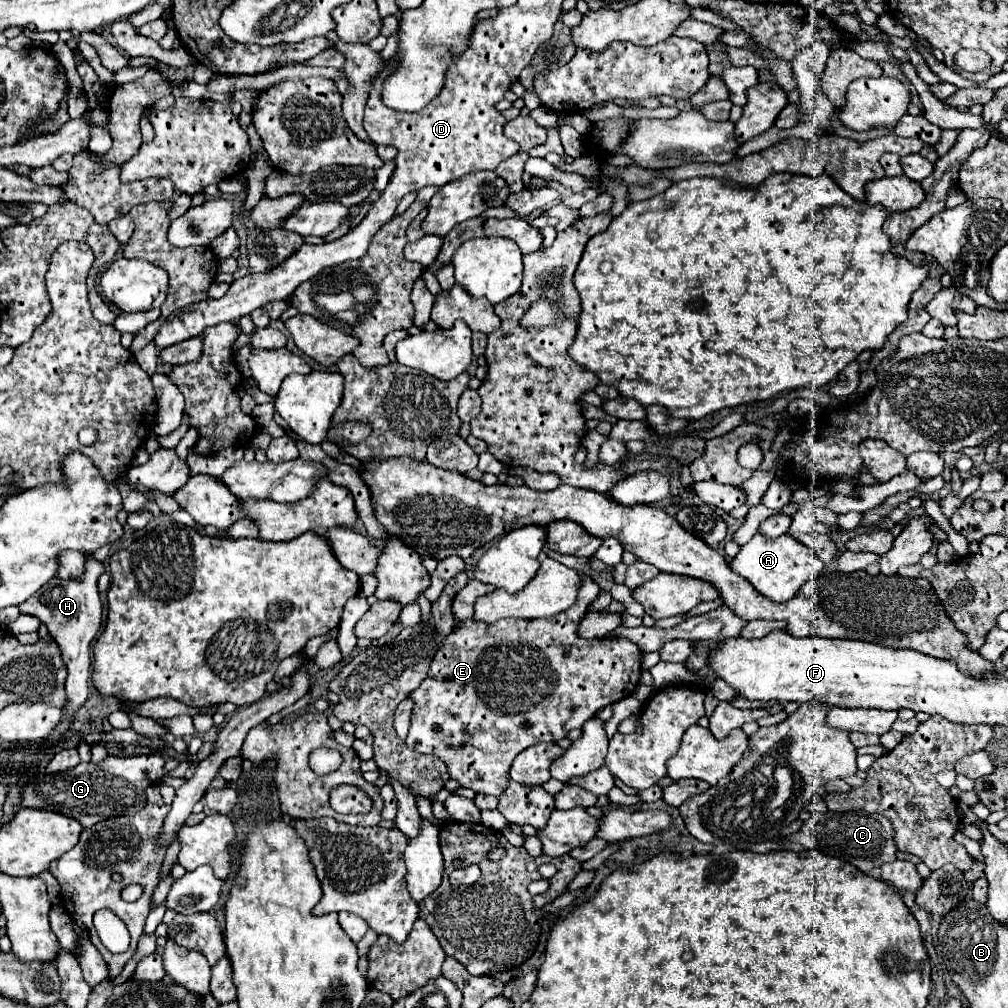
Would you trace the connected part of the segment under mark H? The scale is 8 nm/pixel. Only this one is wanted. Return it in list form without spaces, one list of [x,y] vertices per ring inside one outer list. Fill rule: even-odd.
[[[86,553],[86,571],[80,575],[80,579],[64,581],[60,577],[54,577],[44,585],[44,589],[36,591],[30,599],[26,599],[22,605],[18,605],[20,613],[38,617],[40,623],[50,631],[54,641],[58,643],[62,651],[62,659],[68,669],[68,679],[66,679],[66,695],[68,695],[68,705],[66,705],[66,715],[60,721],[60,725],[54,729],[50,735],[52,741],[58,741],[64,737],[64,731],[70,725],[72,713],[88,699],[88,675],[90,675],[90,645],[100,629],[102,623],[102,599],[98,593],[98,577],[104,573],[104,563],[96,561],[92,553]]]

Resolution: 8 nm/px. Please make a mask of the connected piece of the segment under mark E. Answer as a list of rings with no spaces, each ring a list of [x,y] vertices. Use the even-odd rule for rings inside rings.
[[[580,575],[580,581],[582,585],[576,605],[556,617],[536,621],[508,617],[496,621],[496,625],[484,625],[478,621],[456,625],[452,635],[446,637],[434,655],[428,677],[410,693],[416,701],[416,709],[412,713],[412,727],[406,745],[414,751],[436,755],[448,763],[452,779],[462,787],[498,797],[506,789],[510,765],[520,751],[544,741],[558,741],[566,737],[570,729],[580,729],[602,707],[632,695],[640,681],[642,651],[630,639],[582,639],[578,635],[580,621],[600,593],[600,587],[592,577]]]

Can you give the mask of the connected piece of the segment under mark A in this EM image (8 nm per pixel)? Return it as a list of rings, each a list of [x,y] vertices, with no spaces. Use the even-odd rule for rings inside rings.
[[[756,533],[746,545],[742,545],[740,553],[732,559],[730,567],[744,579],[748,579],[758,593],[776,603],[784,603],[796,595],[798,587],[804,581],[814,579],[822,571],[824,563],[820,561],[820,557],[816,557],[816,553],[808,545],[796,541],[788,534],[780,535],[776,539],[766,539]]]

